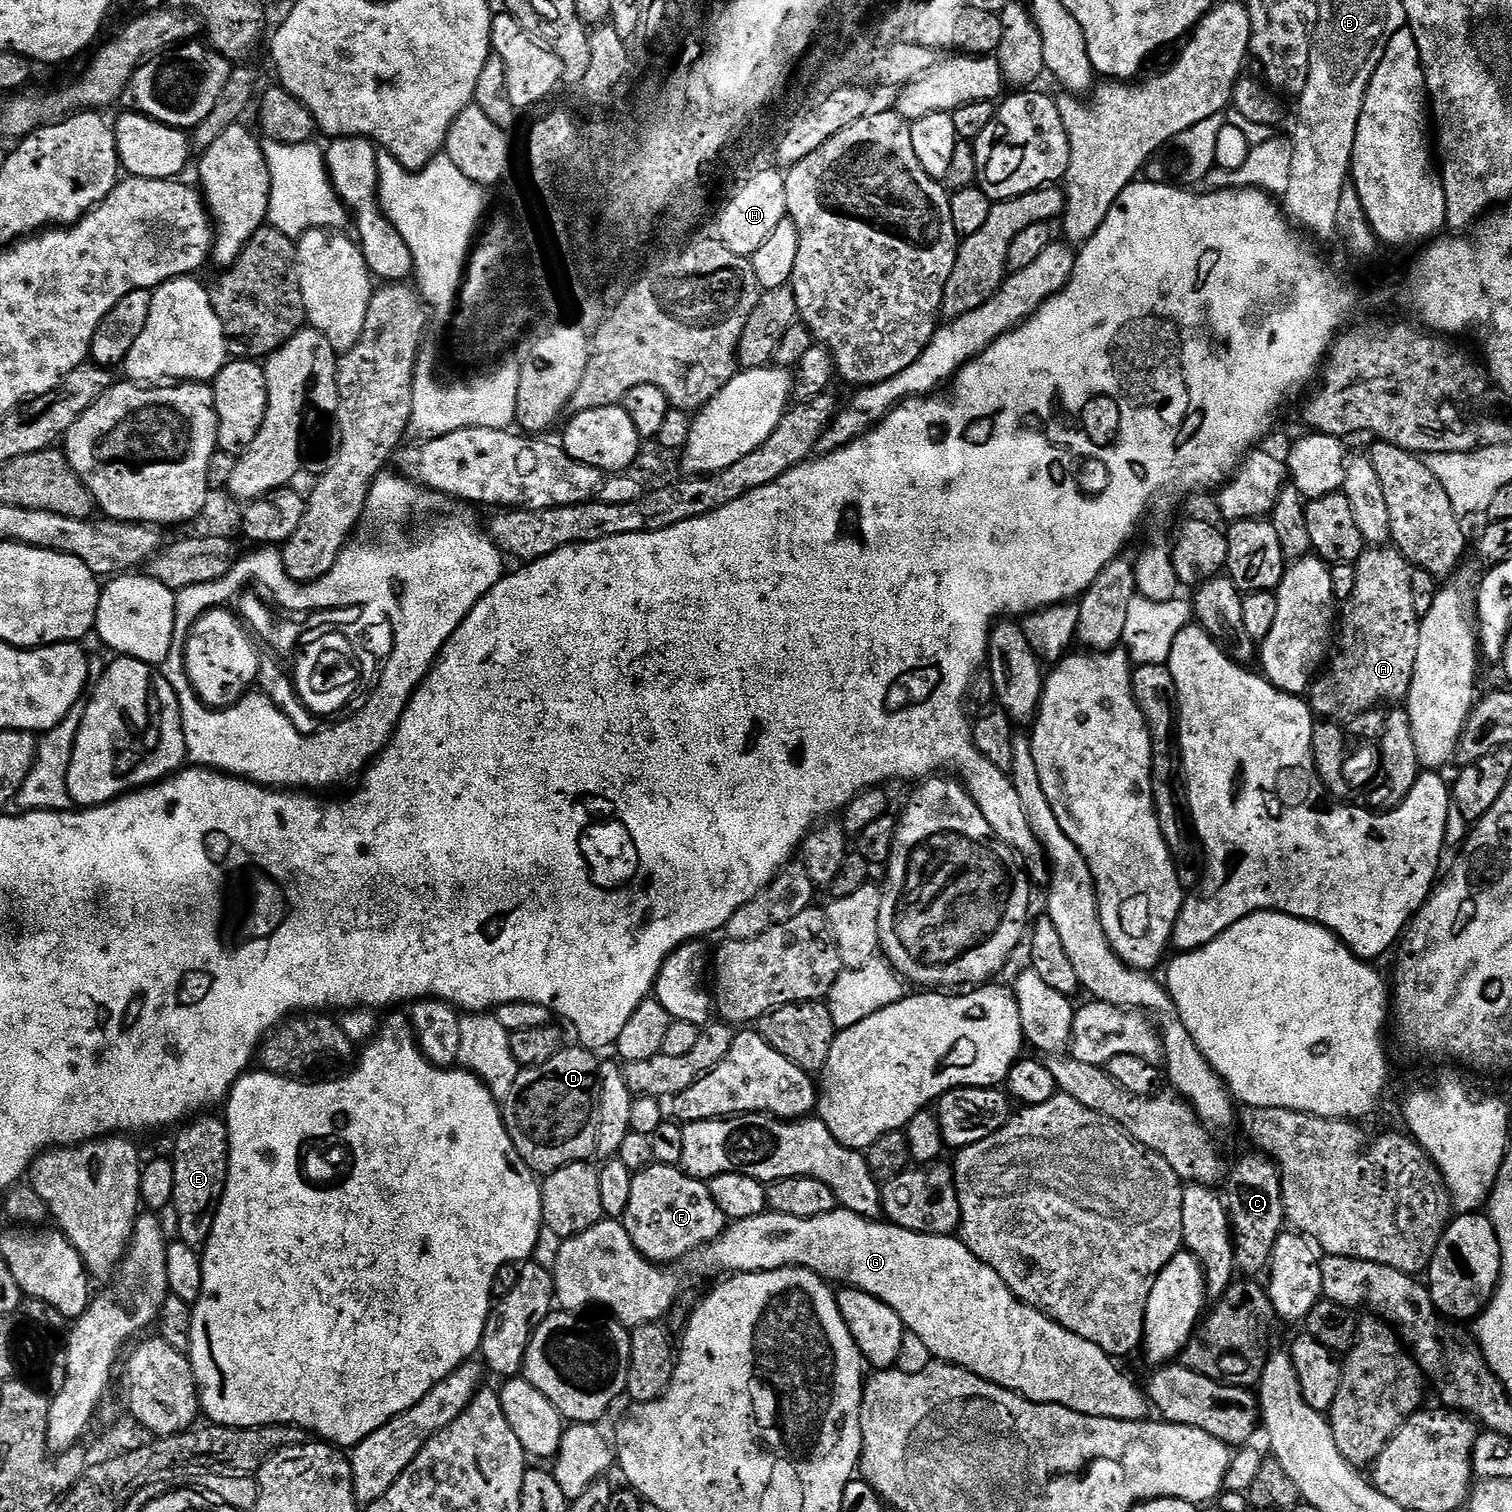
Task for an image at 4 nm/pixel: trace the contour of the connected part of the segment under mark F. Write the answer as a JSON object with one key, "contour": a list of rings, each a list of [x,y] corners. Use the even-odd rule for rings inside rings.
{"contour":[[[651,1164],[635,1173],[630,1186],[630,1206],[622,1218],[630,1242],[647,1260],[661,1266],[672,1266],[675,1260],[692,1251],[703,1250],[724,1233],[730,1220],[718,1208],[709,1185],[696,1180],[671,1164]]]}

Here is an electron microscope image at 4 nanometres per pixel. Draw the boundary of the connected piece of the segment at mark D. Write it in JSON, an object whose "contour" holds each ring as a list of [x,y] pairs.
{"contour":[[[583,1046],[575,1047],[561,1047],[560,1052],[554,1054],[550,1062],[542,1062],[542,1066],[521,1068],[510,1092],[502,1100],[506,1130],[520,1157],[537,1174],[547,1174],[567,1164],[582,1164],[596,1156],[599,1124],[597,1100],[600,1094],[601,1061],[596,1060],[595,1051]]]}

